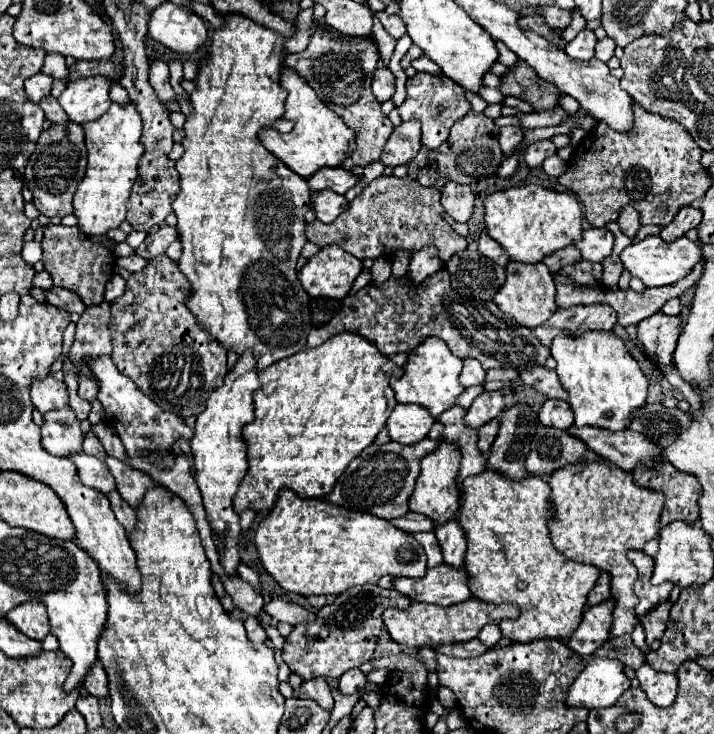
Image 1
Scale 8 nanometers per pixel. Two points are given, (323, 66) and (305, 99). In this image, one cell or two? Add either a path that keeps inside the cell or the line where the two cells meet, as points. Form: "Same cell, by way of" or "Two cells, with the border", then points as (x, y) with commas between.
Two cells, with the border (284, 67), (292, 68), (292, 71), (297, 72), (313, 88), (319, 100), (329, 110), (341, 116), (344, 123), (352, 128)

